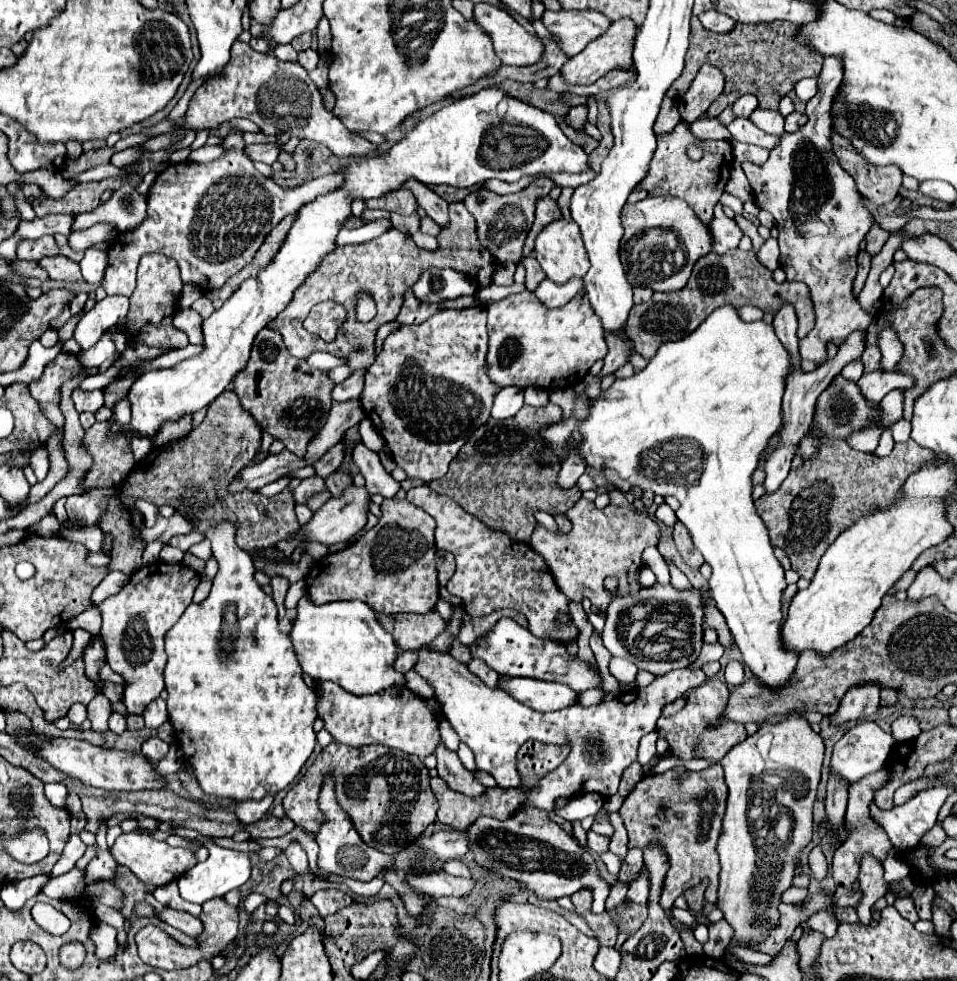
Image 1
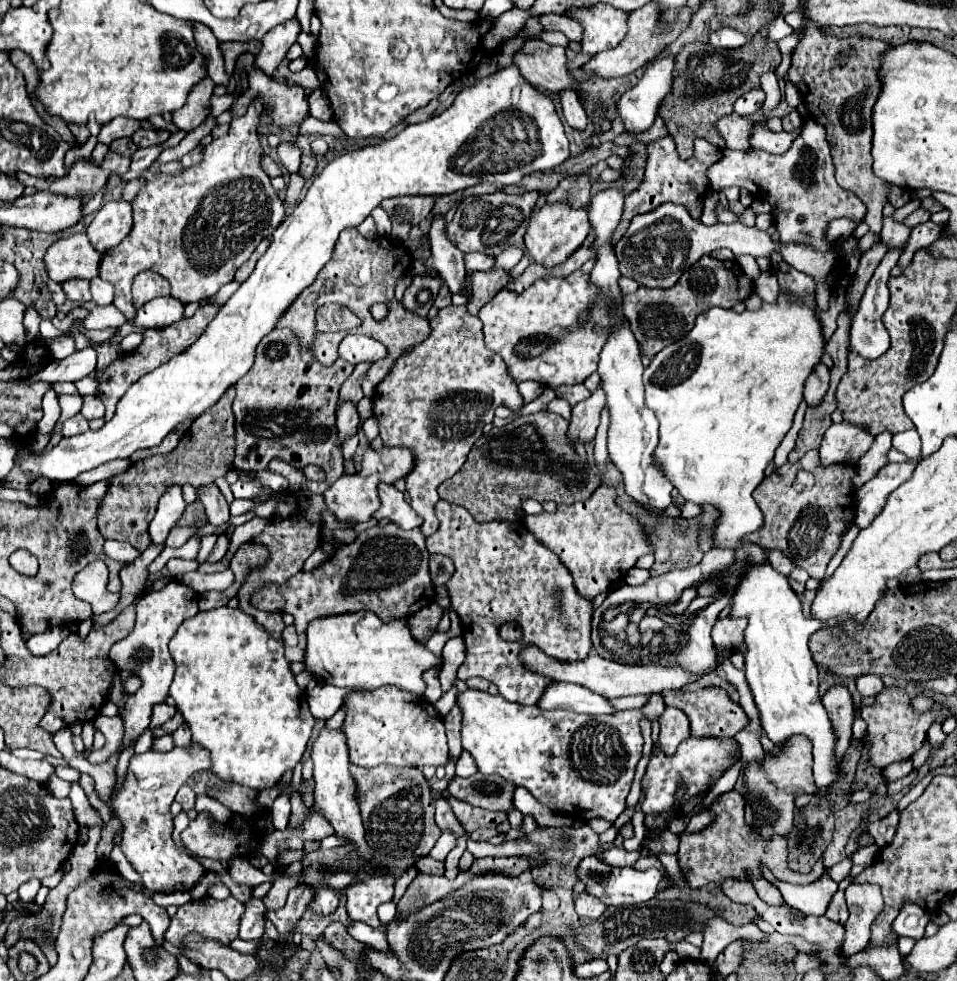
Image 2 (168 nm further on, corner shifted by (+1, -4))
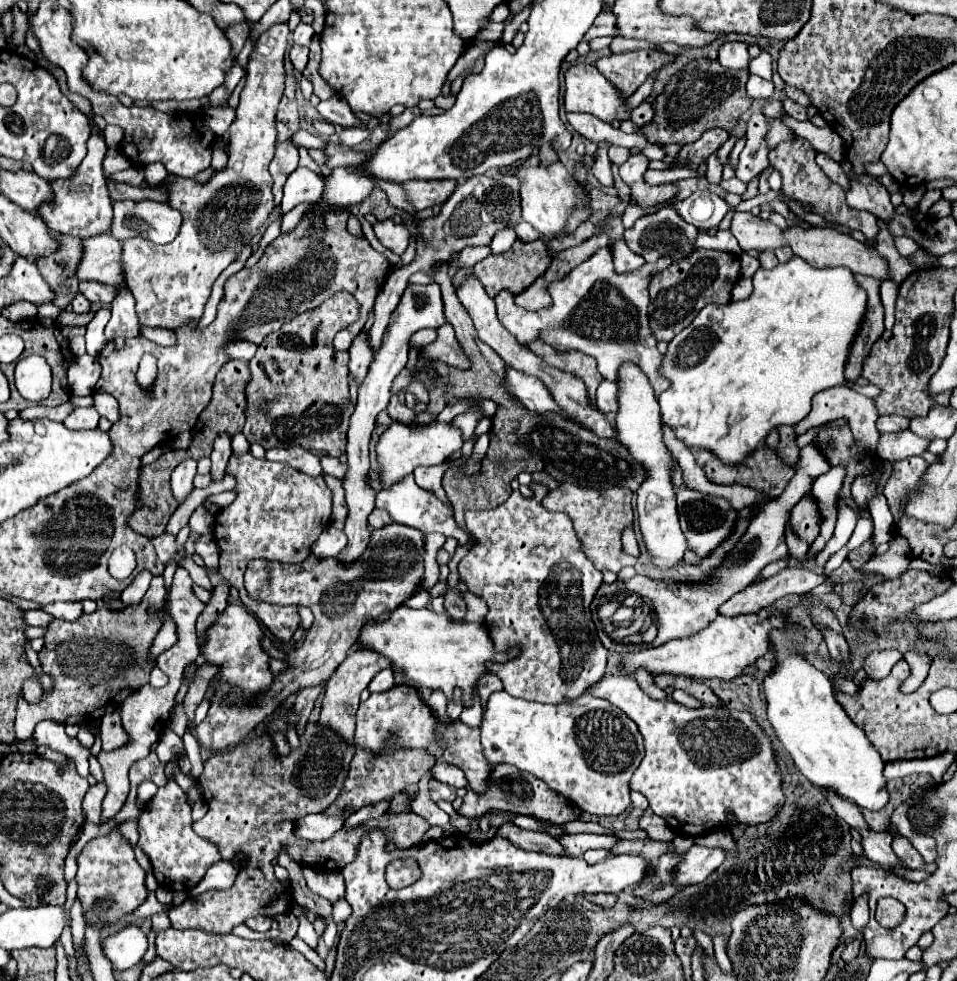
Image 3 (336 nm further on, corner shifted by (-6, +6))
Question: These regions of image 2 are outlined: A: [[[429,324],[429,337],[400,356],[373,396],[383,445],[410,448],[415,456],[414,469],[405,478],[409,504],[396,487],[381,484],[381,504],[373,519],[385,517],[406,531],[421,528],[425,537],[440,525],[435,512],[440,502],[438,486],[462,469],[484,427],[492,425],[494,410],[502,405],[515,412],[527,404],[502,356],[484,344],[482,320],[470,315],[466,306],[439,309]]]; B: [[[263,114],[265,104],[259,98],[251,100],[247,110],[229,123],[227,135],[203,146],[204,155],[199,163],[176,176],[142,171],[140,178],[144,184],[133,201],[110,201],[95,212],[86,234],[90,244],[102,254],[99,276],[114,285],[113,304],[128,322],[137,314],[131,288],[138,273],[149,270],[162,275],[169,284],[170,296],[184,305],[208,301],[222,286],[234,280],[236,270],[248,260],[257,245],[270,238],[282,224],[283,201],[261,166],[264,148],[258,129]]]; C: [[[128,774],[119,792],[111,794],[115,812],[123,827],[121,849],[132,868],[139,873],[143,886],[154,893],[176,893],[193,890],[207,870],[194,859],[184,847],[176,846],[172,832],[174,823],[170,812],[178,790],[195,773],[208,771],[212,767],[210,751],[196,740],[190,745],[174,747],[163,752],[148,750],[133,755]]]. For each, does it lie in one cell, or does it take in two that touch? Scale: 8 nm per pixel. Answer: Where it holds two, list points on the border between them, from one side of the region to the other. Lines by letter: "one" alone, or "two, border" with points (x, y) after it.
A: two, border (410, 504), (424, 520), (421, 528)
B: two, border (131, 202), (132, 230), (119, 243), (102, 254)
C: one

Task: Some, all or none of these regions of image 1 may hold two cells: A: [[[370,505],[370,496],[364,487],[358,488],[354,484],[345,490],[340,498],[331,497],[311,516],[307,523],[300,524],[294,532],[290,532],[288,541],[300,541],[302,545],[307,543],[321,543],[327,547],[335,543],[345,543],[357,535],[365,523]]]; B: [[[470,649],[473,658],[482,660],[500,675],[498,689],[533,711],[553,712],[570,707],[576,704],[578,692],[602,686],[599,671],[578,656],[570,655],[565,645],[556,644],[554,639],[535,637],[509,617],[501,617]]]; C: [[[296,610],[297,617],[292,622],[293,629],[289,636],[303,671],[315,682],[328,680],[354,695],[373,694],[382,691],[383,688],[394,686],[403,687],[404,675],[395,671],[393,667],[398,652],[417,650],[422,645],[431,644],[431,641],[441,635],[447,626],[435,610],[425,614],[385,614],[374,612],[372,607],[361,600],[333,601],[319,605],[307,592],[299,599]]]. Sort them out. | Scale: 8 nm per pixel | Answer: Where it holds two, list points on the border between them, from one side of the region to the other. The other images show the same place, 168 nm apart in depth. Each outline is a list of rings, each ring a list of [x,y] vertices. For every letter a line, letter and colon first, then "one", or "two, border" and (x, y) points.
A: one
B: two, border (500, 675), (508, 674), (511, 676), (561, 682), (577, 692)
C: two, border (375, 612), (376, 621), (391, 636), (399, 650)

